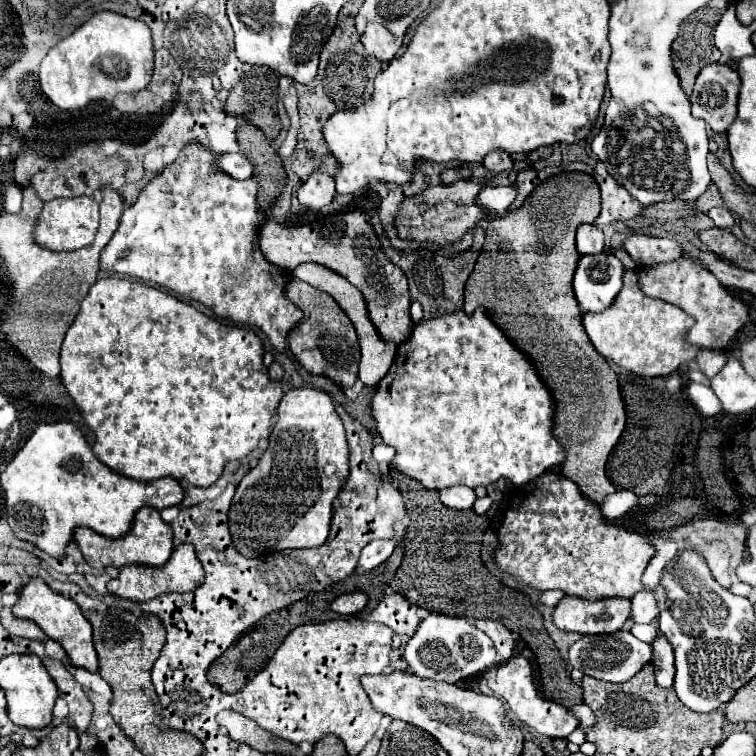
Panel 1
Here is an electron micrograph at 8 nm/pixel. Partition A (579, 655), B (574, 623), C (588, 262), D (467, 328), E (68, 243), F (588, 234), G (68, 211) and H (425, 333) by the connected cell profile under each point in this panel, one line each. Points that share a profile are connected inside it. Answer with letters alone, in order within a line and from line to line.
A
B
C
D H
E G
F

